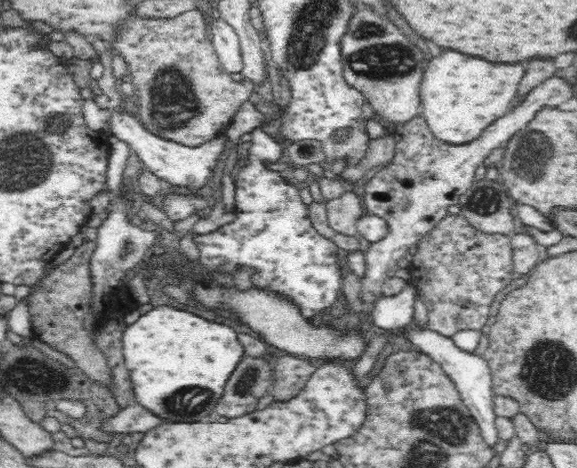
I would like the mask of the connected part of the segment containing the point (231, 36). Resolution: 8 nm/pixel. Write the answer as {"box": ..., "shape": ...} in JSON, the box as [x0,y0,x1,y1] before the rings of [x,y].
{"box":[210,19,243,73],"shape":[[[224,19],[210,20],[211,42],[224,71],[228,73],[241,73],[243,57],[239,36],[230,23]]]}

